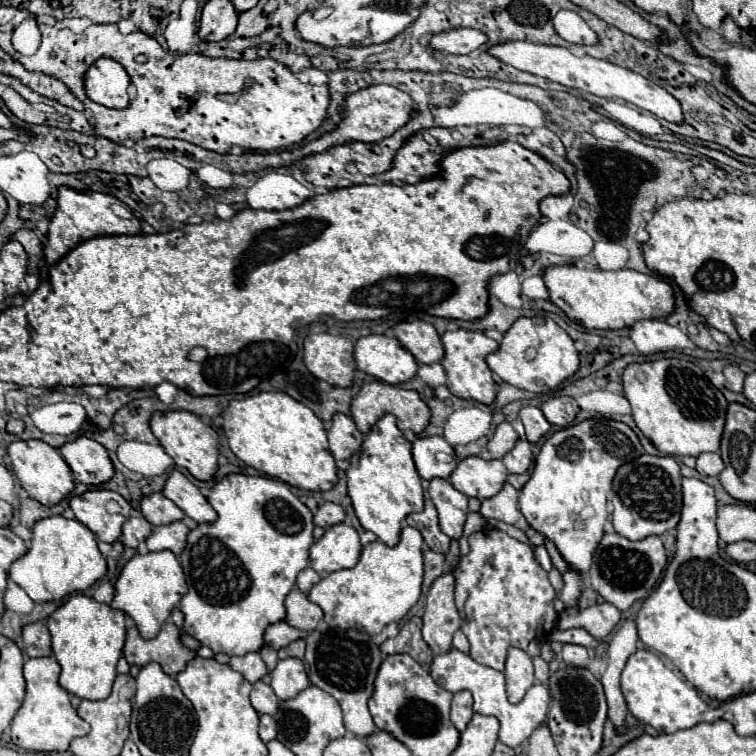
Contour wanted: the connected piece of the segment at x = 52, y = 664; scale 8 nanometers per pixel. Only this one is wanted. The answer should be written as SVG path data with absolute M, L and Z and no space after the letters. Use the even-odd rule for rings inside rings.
M35 657L27 659L23 667L27 679L27 695L11 721L11 739L17 747L35 753L67 751L71 739L83 737L89 733L89 723L83 721L69 701L69 693L59 685L61 665L53 657Z

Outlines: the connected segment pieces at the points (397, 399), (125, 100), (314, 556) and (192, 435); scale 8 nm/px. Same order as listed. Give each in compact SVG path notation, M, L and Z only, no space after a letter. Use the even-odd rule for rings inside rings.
M371 381L371 383L365 383L359 391L359 395L353 399L351 403L351 417L357 425L357 429L361 433L369 433L371 427L385 415L385 413L393 413L397 417L397 423L399 423L399 429L401 431L413 431L413 433L421 433L427 425L429 425L429 407L419 399L417 391L407 391L407 389L401 389L401 387L395 387L395 385L389 385L389 383L383 383L383 381Z
M97 59L85 73L87 97L111 109L129 107L129 83L127 71L115 59Z
M339 523L325 531L325 535L311 547L311 567L317 573L333 573L355 567L361 555L359 533L355 527Z
M157 411L151 417L153 435L159 439L163 449L173 457L175 465L187 469L195 479L209 481L217 471L217 457L219 457L219 441L217 433L211 425L207 425L201 417L189 411Z

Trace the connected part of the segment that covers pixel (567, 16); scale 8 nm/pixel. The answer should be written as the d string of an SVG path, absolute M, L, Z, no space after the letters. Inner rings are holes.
M563 9L553 17L553 27L557 35L569 43L595 45L597 41L595 31L575 11L569 11L569 9Z

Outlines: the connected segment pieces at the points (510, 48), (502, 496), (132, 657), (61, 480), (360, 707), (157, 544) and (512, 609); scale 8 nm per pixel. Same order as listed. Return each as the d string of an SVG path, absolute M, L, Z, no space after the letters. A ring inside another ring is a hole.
M509 41L503 45L495 45L489 49L491 55L499 57L503 63L513 65L521 71L545 77L549 81L557 81L565 87L575 87L583 89L587 93L593 93L597 97L611 97L611 99L623 99L627 103L633 103L645 111L651 111L653 115L669 121L669 123L683 123L683 109L681 103L667 93L663 87L655 85L647 77L633 73L625 67L613 65L603 59L595 59L589 55L575 57L569 49L565 47L553 47L553 45L539 45L539 43L529 43L529 41Z
M505 483L503 489L491 497L491 499L485 499L481 503L481 515L483 517L489 517L489 519L499 519L499 521L505 521L509 525L515 525L519 527L521 531L525 531L525 535L529 537L531 545L539 547L545 543L545 535L541 535L539 531L535 531L523 517L523 513L519 511L519 491L511 485L511 483Z
M167 621L155 639L143 639L133 623L127 627L127 641L123 657L137 667L143 667L151 661L159 663L167 675L181 673L185 665L197 657L197 653L181 643L181 629L173 621ZM177 629L177 637L175 637ZM177 641L177 645L175 645Z
M13 441L7 447L7 455L11 459L13 473L17 475L21 487L31 495L31 499L39 501L41 505L45 507L57 505L75 489L75 481L69 465L61 457L61 453L51 445L47 445L45 441Z
M327 625L317 627L307 635L307 651L305 651L305 665L309 681L327 691L337 699L337 703L343 709L343 721L347 731L351 731L357 737L369 737L373 735L375 723L369 713L367 701L373 695L373 683L377 677L377 671L383 663L383 653L373 643L373 639L357 629L331 629Z
M181 521L171 523L171 525L161 525L161 527L153 527L151 537L145 541L149 551L173 551L175 555L181 555L181 551L187 545L187 535L189 535L189 527Z
M483 529L483 531L468 537L468 542L470 552L461 557L459 567L453 571L455 581L457 581L455 601L457 601L457 609L459 609L461 617L464 617L465 622L461 631L467 635L467 639L471 643L469 655L475 661L503 671L509 647L527 649L527 645L533 639L547 637L555 629L555 623L557 623L557 613L553 609L555 589L549 583L547 571L537 563L535 551L529 543L521 543L499 529Z

